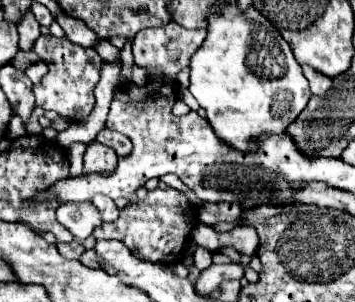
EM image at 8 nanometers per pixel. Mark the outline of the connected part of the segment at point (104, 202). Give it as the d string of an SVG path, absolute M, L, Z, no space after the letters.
M96 195L96 197L92 199L92 203L94 203L94 207L100 211L100 215L102 215L104 221L116 221L116 217L118 217L118 207L114 205L114 201L112 201L110 197Z

